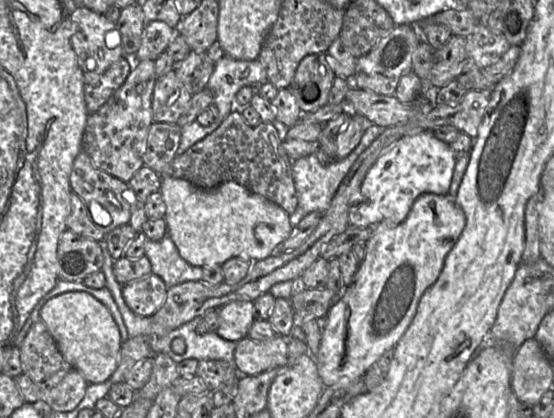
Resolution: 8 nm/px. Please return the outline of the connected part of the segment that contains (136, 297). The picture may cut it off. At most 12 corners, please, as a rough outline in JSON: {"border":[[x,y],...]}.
{"border":[[154,273],[122,286],[126,305],[153,316],[167,286]]}

